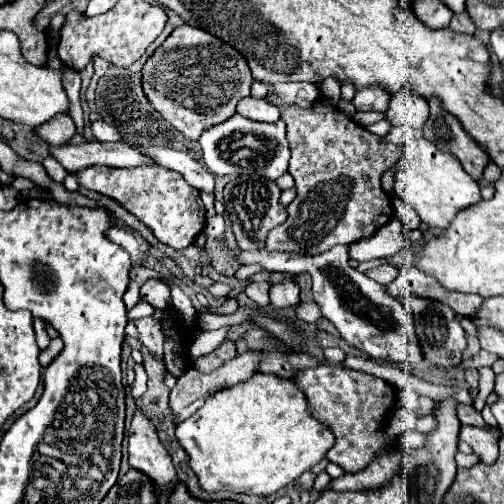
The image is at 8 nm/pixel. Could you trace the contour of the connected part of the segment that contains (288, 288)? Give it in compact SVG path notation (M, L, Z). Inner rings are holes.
M292 281L272 285L272 289L270 289L270 305L272 305L272 309L282 311L282 309L298 305L298 301L300 301L298 293L300 293L300 289Z

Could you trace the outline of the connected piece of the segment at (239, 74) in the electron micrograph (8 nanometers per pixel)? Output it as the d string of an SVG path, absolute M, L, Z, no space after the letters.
M192 25L176 27L142 69L146 97L154 109L188 139L232 117L236 113L236 103L250 95L252 81L246 59L232 45Z

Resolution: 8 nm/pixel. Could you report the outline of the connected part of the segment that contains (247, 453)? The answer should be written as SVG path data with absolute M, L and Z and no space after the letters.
M256 373L248 381L216 391L208 401L188 419L176 427L180 445L190 455L190 465L206 491L234 491L248 495L270 495L290 481L300 477L304 471L320 463L326 451L334 445L334 435L326 423L314 419L308 411L308 399L300 393L294 379L280 379L278 375Z

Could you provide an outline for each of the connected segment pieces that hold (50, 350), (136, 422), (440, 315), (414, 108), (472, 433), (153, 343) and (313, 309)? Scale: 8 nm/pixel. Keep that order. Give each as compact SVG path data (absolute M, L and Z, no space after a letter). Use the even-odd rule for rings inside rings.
M60 337L52 339L50 345L48 345L44 351L40 351L40 365L42 365L42 367L48 367L48 363L62 351L62 347L64 347L64 343L62 343Z
M140 409L134 413L130 423L128 453L130 453L130 467L146 473L160 491L164 485L178 481L170 455L158 439L156 427Z
M412 297L412 299L402 299L402 301L414 315L416 335L418 335L418 341L422 345L426 359L436 365L442 365L442 367L458 365L462 361L462 351L466 349L466 335L464 335L464 329L460 325L456 313L446 303L432 301L432 299Z
M404 89L392 95L390 107L386 111L386 119L392 125L410 125L416 131L420 131L428 119L428 103L422 95Z
M462 425L460 427L460 441L466 441L474 449L474 453L480 457L480 461L486 465L492 465L498 459L498 453L496 453L498 439L486 429Z
M152 317L128 321L126 335L132 335L144 343L144 347L158 359L164 361L164 335Z
M314 301L312 303L300 303L296 307L296 317L300 321L306 321L306 323L316 323L320 319L320 309Z

